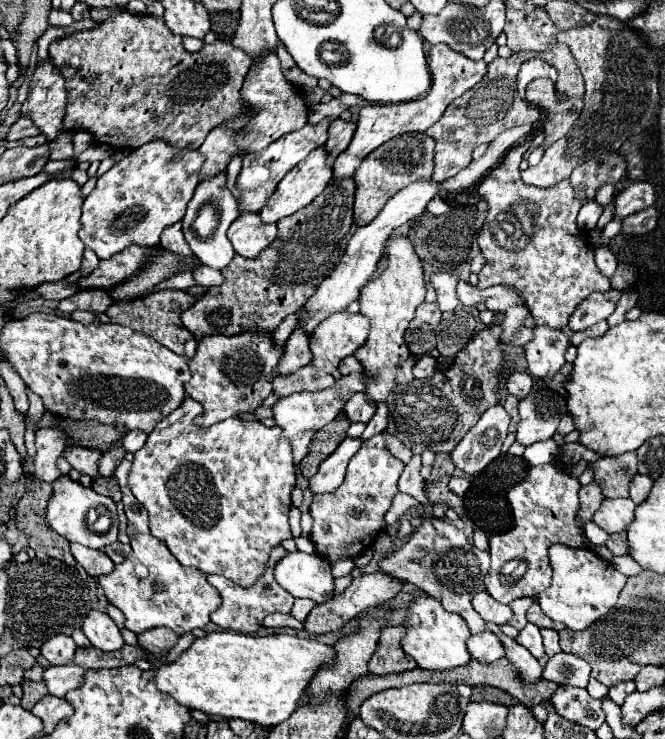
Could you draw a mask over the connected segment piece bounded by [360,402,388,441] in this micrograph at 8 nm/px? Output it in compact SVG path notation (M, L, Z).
M381 402L377 405L374 416L366 425L366 429L360 438L362 438L362 441L365 441L373 435L383 432L387 428L387 424L388 408L386 402Z

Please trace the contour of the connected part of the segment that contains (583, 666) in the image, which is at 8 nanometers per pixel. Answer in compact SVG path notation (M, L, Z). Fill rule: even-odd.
M560 652L548 660L542 676L556 684L586 688L586 684L590 680L590 664L574 654Z

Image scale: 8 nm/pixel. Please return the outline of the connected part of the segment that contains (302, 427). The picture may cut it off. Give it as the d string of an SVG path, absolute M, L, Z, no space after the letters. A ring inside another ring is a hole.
M356 372L356 374L348 374L348 376L342 376L340 380L336 380L336 384L332 388L326 388L326 390L320 390L320 392L298 392L298 394L292 394L288 398L282 398L274 404L274 420L276 420L276 426L282 428L282 434L284 438L290 440L292 444L292 450L294 450L294 462L300 462L306 452L308 452L308 444L312 440L312 436L322 428L326 426L328 422L332 422L344 408L344 404L356 394L356 392L364 392L368 386L368 374L364 372Z

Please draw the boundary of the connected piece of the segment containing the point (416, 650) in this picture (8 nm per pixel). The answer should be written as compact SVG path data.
M418 596L410 604L410 612L404 620L406 636L402 638L402 648L408 656L416 660L416 664L424 670L450 670L462 664L468 664L472 656L468 656L466 642L472 636L468 624L460 614L450 614L442 608L442 604L432 596Z

